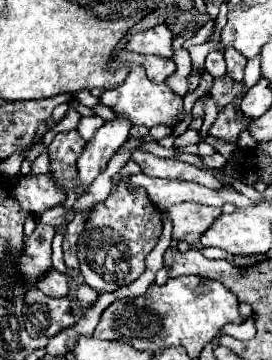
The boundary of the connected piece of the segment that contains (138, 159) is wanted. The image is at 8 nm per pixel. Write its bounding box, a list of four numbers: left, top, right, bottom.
[131,148,221,188]

